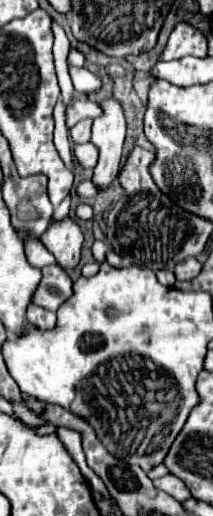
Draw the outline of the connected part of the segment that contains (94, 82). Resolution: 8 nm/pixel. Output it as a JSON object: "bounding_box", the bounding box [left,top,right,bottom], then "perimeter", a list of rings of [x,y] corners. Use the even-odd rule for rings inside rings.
{"bounding_box":[68,65,100,95],"perimeter":[[[70,65],[68,69],[70,69],[70,77],[72,77],[76,93],[86,95],[86,93],[92,93],[92,91],[100,89],[100,79],[94,73],[90,73],[88,69],[74,67],[74,65]]]}

